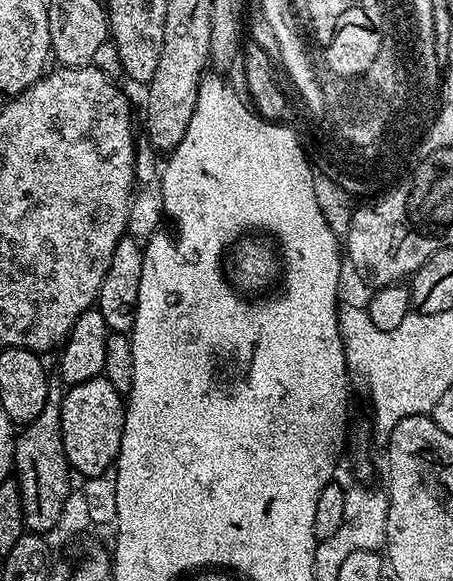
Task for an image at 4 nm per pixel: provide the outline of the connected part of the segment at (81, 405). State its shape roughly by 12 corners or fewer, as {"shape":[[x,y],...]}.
{"shape":[[102,375],[60,404],[62,447],[87,479],[113,468],[125,398]]}

